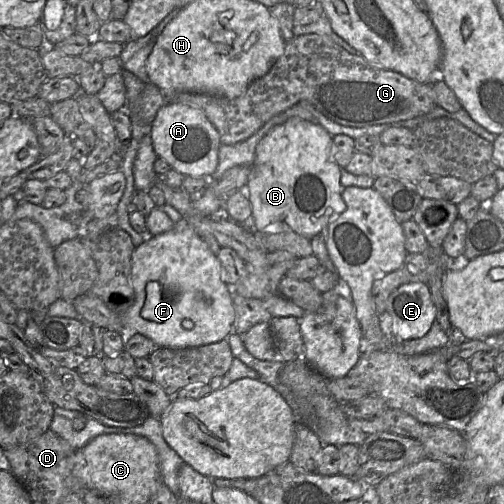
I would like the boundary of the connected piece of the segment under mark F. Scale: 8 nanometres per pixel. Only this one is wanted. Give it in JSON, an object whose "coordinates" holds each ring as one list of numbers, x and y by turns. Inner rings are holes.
{"coordinates":[[183,218,171,230,153,235,135,247,131,281,135,302,123,314,113,312,87,292,72,303,82,321,125,334,140,333,160,347,188,348,227,339,233,330,233,291,223,278,222,266,207,243]]}

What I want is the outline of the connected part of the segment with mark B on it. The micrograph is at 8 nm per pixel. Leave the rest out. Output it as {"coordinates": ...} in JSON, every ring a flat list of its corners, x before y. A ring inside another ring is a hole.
{"coordinates":[[291,117,274,126,257,144,247,181,254,224,268,232,294,231,308,239,327,230,328,224,346,209,342,197,341,170,333,154,332,136,319,123]]}

